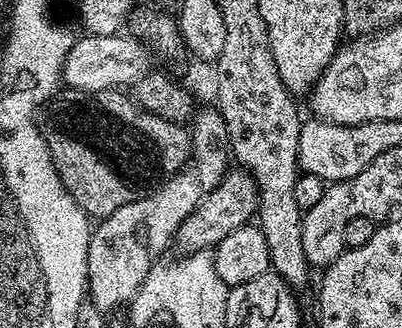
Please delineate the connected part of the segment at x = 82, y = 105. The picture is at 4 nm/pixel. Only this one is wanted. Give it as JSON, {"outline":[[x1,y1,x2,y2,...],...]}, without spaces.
{"outline":[[113,88,99,92,66,90,55,95,41,109,37,121,64,190,91,218,111,216,120,210,120,206,136,202,141,196,147,195,152,186,161,184,168,176,175,176,191,159,190,134,183,125,156,118,156,114,148,114,148,110,141,108,133,95,126,93,125,96,124,93]]}

